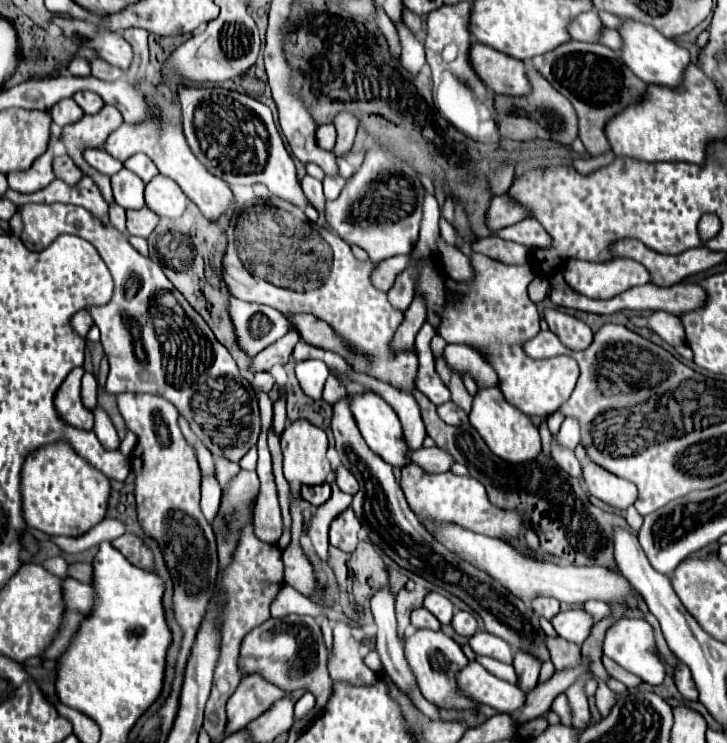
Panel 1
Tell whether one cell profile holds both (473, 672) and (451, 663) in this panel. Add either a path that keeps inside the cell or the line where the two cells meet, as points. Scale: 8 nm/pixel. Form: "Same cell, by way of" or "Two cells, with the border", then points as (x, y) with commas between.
Two cells, with the border (469, 662), (456, 675), (456, 683), (458, 691), (472, 701), (473, 706)

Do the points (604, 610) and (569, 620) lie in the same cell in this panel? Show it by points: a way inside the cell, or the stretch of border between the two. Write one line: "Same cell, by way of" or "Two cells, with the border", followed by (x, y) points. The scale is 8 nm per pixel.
Two cells, with the border (582, 607), (586, 613), (589, 613), (592, 616), (594, 625)

